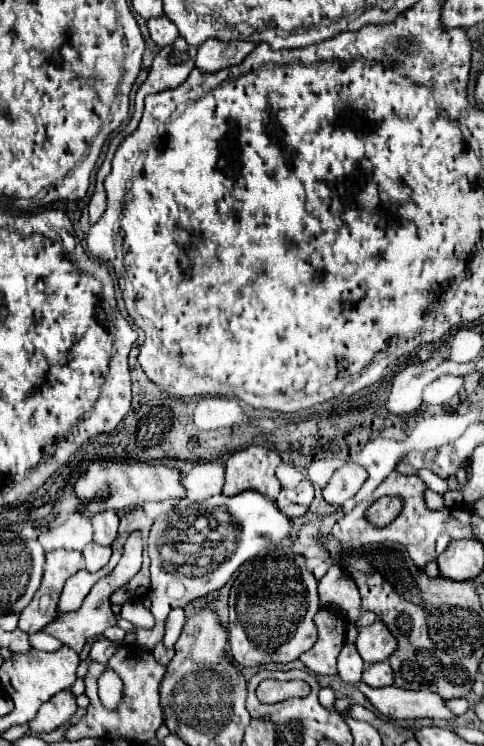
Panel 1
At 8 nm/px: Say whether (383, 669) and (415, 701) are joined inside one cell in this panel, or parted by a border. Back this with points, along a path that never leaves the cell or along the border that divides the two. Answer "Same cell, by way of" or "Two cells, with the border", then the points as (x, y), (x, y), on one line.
Two cells, with the border (362, 681), (365, 682), (365, 684), (372, 686), (373, 688), (384, 688), (385, 686), (394, 685)

